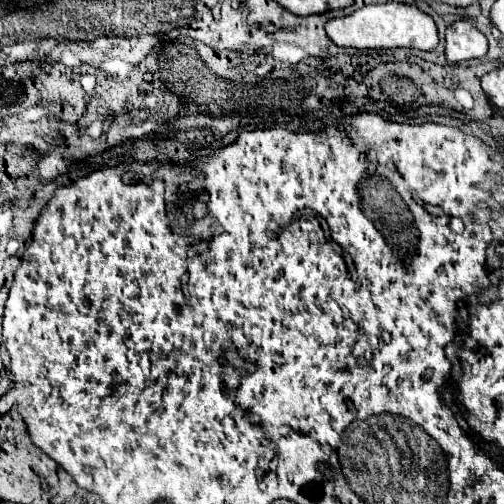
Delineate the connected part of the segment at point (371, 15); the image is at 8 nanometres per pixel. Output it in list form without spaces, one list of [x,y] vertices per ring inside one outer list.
[[[386,2],[386,4],[370,4],[362,6],[350,16],[332,18],[326,24],[326,32],[338,46],[352,48],[418,48],[432,50],[438,44],[438,30],[434,20],[418,10],[414,4]]]

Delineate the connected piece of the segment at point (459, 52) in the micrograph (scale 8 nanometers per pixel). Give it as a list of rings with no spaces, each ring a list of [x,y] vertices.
[[[458,20],[446,28],[448,62],[482,58],[486,52],[488,52],[488,38],[468,20]]]

